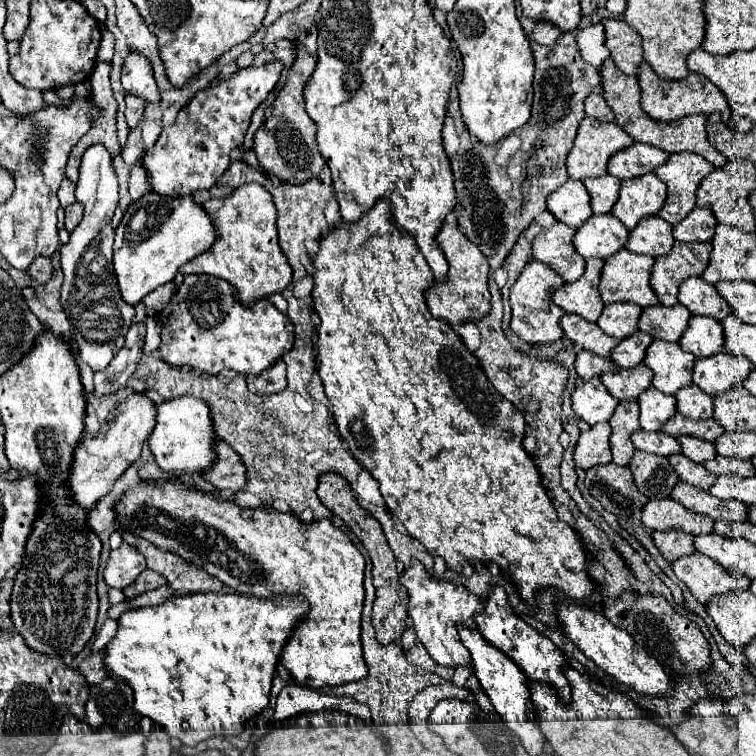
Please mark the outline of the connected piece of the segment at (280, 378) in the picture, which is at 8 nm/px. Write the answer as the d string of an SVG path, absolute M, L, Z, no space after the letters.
M278 360L270 372L264 372L262 376L248 376L248 390L254 394L274 394L282 392L288 386L286 380L286 364Z

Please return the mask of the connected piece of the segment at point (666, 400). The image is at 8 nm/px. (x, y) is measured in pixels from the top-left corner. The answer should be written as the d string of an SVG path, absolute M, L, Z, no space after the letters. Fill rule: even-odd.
M650 386L638 398L640 404L640 426L646 432L660 432L662 426L676 416L676 398L658 392Z

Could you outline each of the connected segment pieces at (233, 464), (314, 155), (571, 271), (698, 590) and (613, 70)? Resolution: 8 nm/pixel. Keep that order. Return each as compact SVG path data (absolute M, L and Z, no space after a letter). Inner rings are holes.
M218 438L218 464L214 464L214 468L210 468L210 472L206 472L204 478L210 480L218 490L238 492L246 488L248 472L240 454Z
M298 44L296 62L288 74L286 86L278 92L274 108L264 124L258 128L254 136L254 152L268 174L290 182L290 184L304 184L312 178L318 178L324 170L326 162L316 144L316 124L304 110L304 88L316 68L316 58L310 56L302 44Z
M556 222L554 228L542 230L532 244L532 256L562 274L564 282L574 282L584 274L586 260L574 250L572 238L576 228Z
M696 552L696 556L688 556L672 562L672 570L678 576L678 580L682 580L688 586L692 596L702 604L708 604L716 594L748 590L750 586L750 580L740 584L738 578L730 576L712 558L700 552Z
M606 58L602 64L602 88L604 88L604 98L608 102L608 106L614 110L616 114L616 124L634 138L634 142L644 142L648 146L660 148L668 154L676 154L676 152L694 152L704 156L710 164L714 164L716 168L722 168L728 160L708 142L708 132L706 132L706 116L696 114L696 116L688 116L682 120L674 120L674 122L656 122L652 120L642 108L640 108L640 84L636 76L628 76L622 74L612 58Z

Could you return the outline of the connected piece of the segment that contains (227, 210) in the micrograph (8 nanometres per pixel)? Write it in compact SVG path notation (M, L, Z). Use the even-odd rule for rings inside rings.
M244 184L228 198L212 198L202 204L216 228L214 246L180 268L182 274L212 274L238 290L242 304L254 306L270 294L284 292L292 282L292 268L278 244L276 206L272 194L260 184Z

